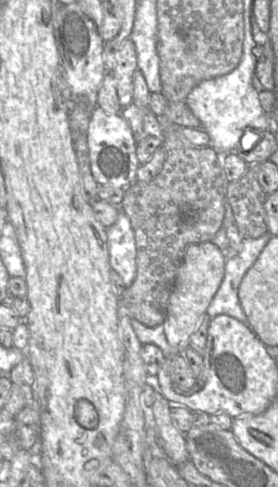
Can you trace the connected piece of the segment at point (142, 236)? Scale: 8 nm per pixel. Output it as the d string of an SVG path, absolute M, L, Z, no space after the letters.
M160 117L164 125L165 161L160 173L149 182L135 182L125 189L119 205L130 219L137 247L137 274L120 302L130 318L154 327L163 324L178 269L186 249L191 244L212 241L222 227L226 190L226 177L222 155L212 147L190 144L181 132L183 126Z

